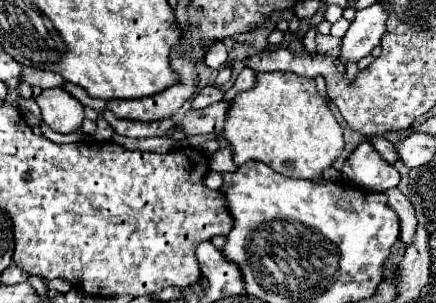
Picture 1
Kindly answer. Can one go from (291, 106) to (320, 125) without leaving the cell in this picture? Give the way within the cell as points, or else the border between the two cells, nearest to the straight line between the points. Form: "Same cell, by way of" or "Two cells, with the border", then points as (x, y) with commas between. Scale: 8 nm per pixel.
Same cell, by way of (305, 110)

